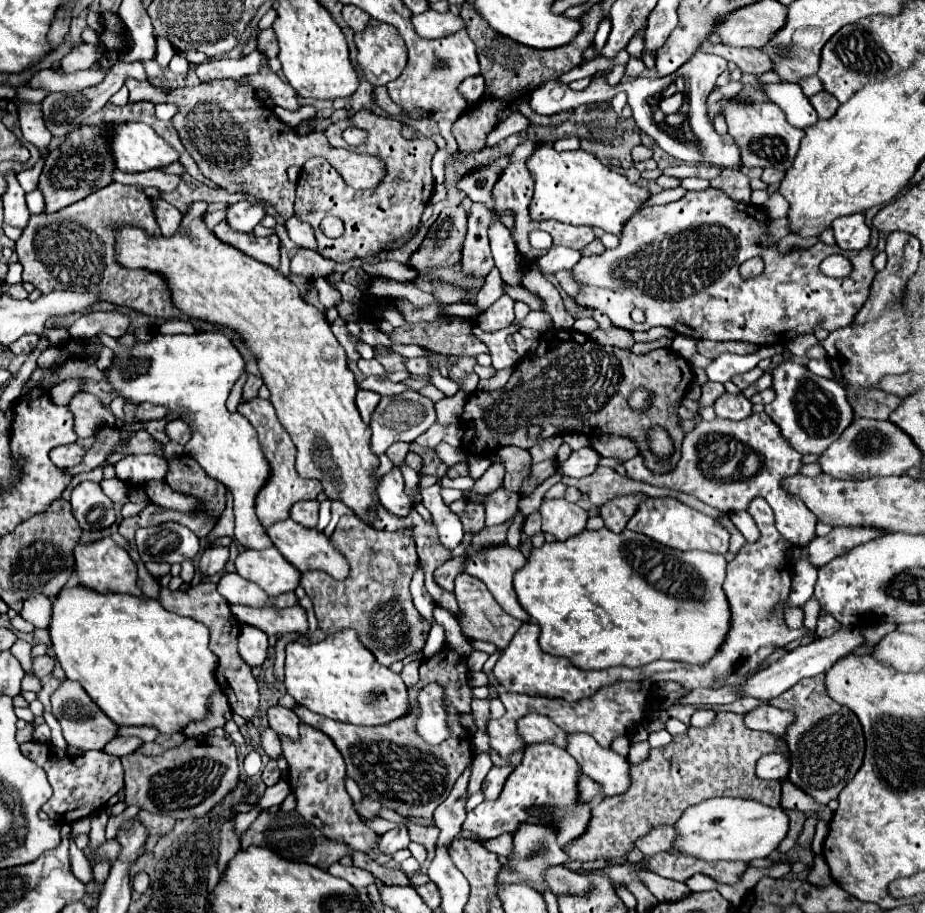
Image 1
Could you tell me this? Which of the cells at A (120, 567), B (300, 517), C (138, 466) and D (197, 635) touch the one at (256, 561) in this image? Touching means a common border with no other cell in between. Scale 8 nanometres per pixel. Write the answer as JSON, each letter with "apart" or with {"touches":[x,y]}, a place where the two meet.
{"A":"apart","B":"apart","C":"apart","D":"apart"}

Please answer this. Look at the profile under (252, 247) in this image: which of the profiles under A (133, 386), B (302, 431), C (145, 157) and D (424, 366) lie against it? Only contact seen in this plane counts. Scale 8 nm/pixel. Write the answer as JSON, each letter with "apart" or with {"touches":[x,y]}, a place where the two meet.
{"A":"apart","B":{"touches":[243,252]},"C":"apart","D":"apart"}

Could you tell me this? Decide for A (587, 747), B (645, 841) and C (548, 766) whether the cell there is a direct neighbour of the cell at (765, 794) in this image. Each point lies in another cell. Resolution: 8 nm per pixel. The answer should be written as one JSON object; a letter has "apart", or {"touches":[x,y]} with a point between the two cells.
{"A":{"touches":[627,787]},"B":{"touches":[649,830]},"C":{"touches":[582,830]}}

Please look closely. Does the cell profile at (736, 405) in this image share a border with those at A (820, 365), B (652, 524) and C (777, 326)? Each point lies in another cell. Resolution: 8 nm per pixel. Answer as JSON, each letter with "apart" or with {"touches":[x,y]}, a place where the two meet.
{"A":"apart","B":"apart","C":"apart"}

